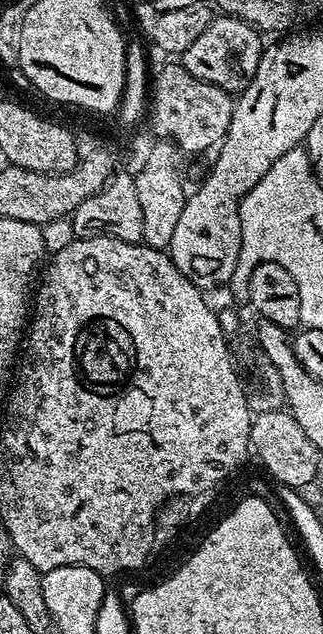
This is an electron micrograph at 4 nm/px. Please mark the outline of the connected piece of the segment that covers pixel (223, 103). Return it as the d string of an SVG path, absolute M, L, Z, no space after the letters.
M169 62L173 63L159 68L158 71L156 68L155 74L152 76L147 127L150 127L157 134L158 140L172 141L185 153L188 153L188 151L205 151L208 147L216 148L227 133L227 125L231 125L234 96L230 92L224 91L219 85L195 77L180 62Z

